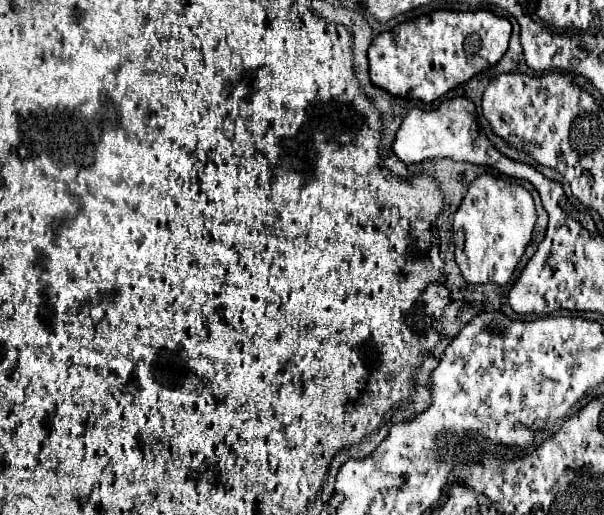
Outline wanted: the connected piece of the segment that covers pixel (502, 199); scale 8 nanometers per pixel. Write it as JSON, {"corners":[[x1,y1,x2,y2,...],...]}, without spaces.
{"corners":[[480,175,472,181,464,203,454,215,456,263,468,283,506,285,532,239,536,211,532,195,514,183,494,175]]}

